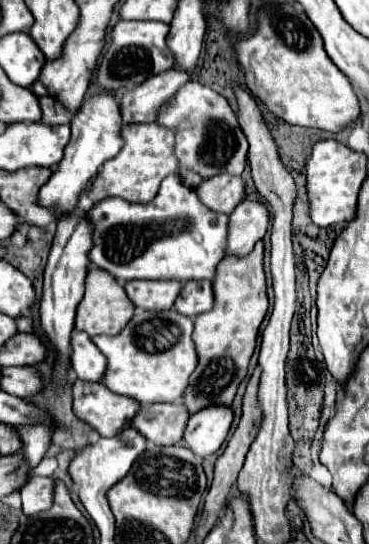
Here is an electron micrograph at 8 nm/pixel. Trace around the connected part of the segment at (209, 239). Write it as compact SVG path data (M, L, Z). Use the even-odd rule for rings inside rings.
M171 173L161 181L153 201L127 203L119 197L107 197L87 211L87 221L93 227L89 261L121 283L133 279L211 281L227 241L227 215L211 213L197 199L195 191L183 185L179 173Z

